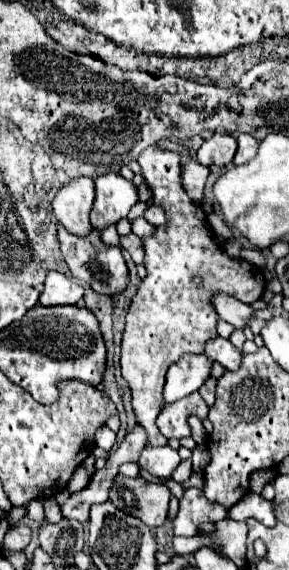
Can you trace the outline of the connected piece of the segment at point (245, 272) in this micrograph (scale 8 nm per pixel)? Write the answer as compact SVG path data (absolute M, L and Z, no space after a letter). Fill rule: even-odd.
M150 146L142 152L138 164L142 166L142 176L152 190L154 204L166 210L168 222L164 226L156 226L152 236L142 238L144 266L148 274L126 314L120 372L132 390L132 408L138 424L146 430L148 446L164 446L166 438L160 434L156 418L162 410L166 370L182 354L204 352L206 342L218 336L218 314L210 302L214 294L222 292L242 300L244 304L252 304L264 294L266 280L258 266L242 258L230 258L218 244L206 212L202 206L194 204L182 188L180 154ZM194 278L200 278L202 282L196 284Z

